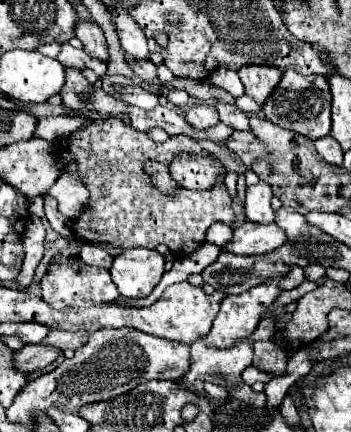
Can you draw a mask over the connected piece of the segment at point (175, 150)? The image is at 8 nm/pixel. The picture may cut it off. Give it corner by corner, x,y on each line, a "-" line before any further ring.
97,118
89,126
71,132
69,138
59,146
59,150
55,150
57,164
63,172
75,174
89,190
89,202
85,204
79,218
73,220
73,234
79,240
91,242
91,244
109,244
113,248
135,248
135,246
157,248
159,244
165,244
177,258
183,258
183,256
189,256
191,252
195,252
205,242
205,234
211,224
223,222
227,226
233,226
235,224
233,200
231,200
225,184
221,182
221,178
215,182
215,186
211,190
201,192
201,190
187,190
187,188
179,186
179,190
169,196
169,194
163,194
153,184
151,176
143,170
145,164
153,162
153,160
169,166
171,160
179,154
209,156
209,158
217,160
217,156
205,152
189,136
171,136
167,142
161,144
161,142
153,142
145,132
131,128
129,122
123,122
117,118
105,118
105,120

